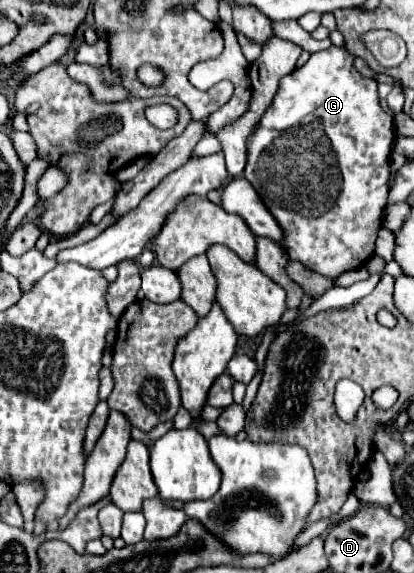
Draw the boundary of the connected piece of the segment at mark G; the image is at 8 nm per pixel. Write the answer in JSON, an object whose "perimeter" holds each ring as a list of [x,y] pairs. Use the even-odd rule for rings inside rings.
{"perimeter":[[[331,45],[325,51],[317,51],[309,57],[309,61],[295,69],[293,73],[289,73],[285,79],[281,79],[281,87],[271,103],[271,107],[267,109],[267,113],[263,115],[263,119],[259,121],[259,125],[255,127],[255,131],[249,137],[249,157],[247,157],[247,167],[243,171],[243,177],[255,187],[255,191],[261,195],[263,203],[267,205],[267,209],[273,213],[273,217],[279,221],[279,225],[285,231],[285,249],[289,253],[289,259],[293,261],[301,261],[305,267],[327,275],[327,277],[339,277],[345,271],[351,271],[355,267],[361,267],[375,249],[375,239],[377,239],[377,229],[383,217],[383,209],[385,209],[385,201],[387,201],[387,181],[391,177],[391,167],[389,167],[389,155],[391,155],[391,145],[395,139],[395,131],[393,131],[393,115],[385,113],[379,105],[379,95],[377,95],[377,81],[367,79],[363,75],[359,75],[359,71],[353,65],[355,57],[347,51],[347,47],[335,47]]]}

